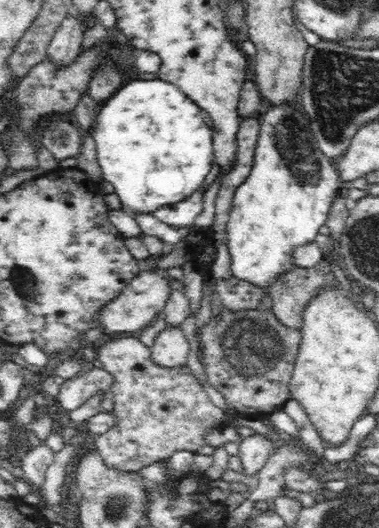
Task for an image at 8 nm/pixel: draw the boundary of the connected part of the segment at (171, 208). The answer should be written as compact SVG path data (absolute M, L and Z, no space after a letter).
M196 191L188 199L176 204L166 204L156 209L154 215L163 223L179 228L192 227L202 211L204 192Z

